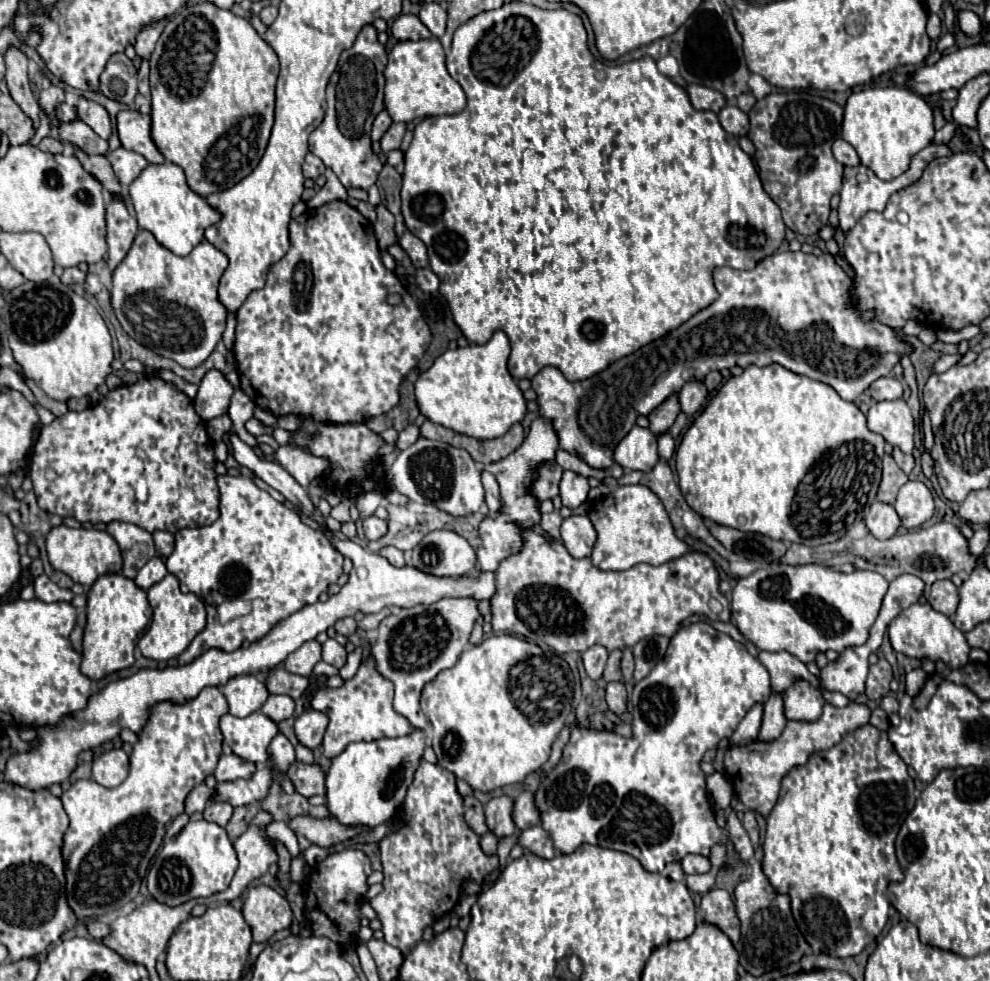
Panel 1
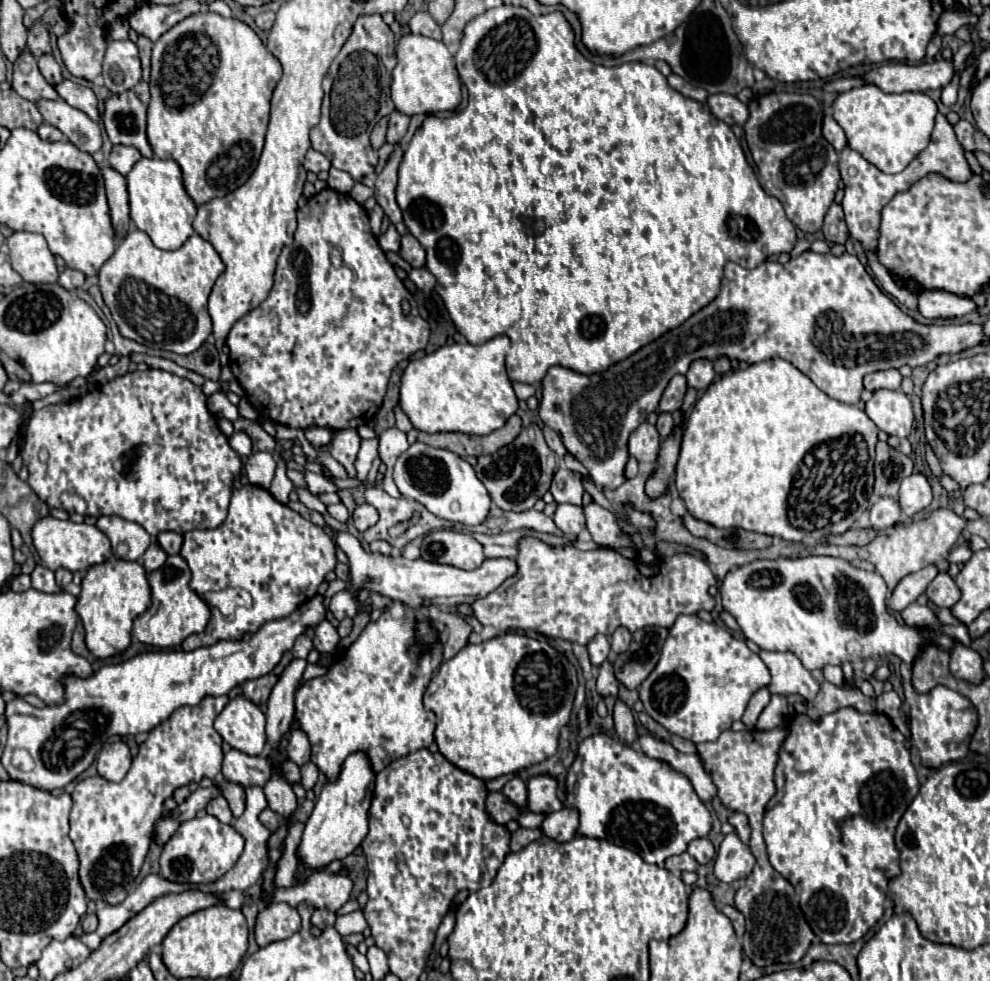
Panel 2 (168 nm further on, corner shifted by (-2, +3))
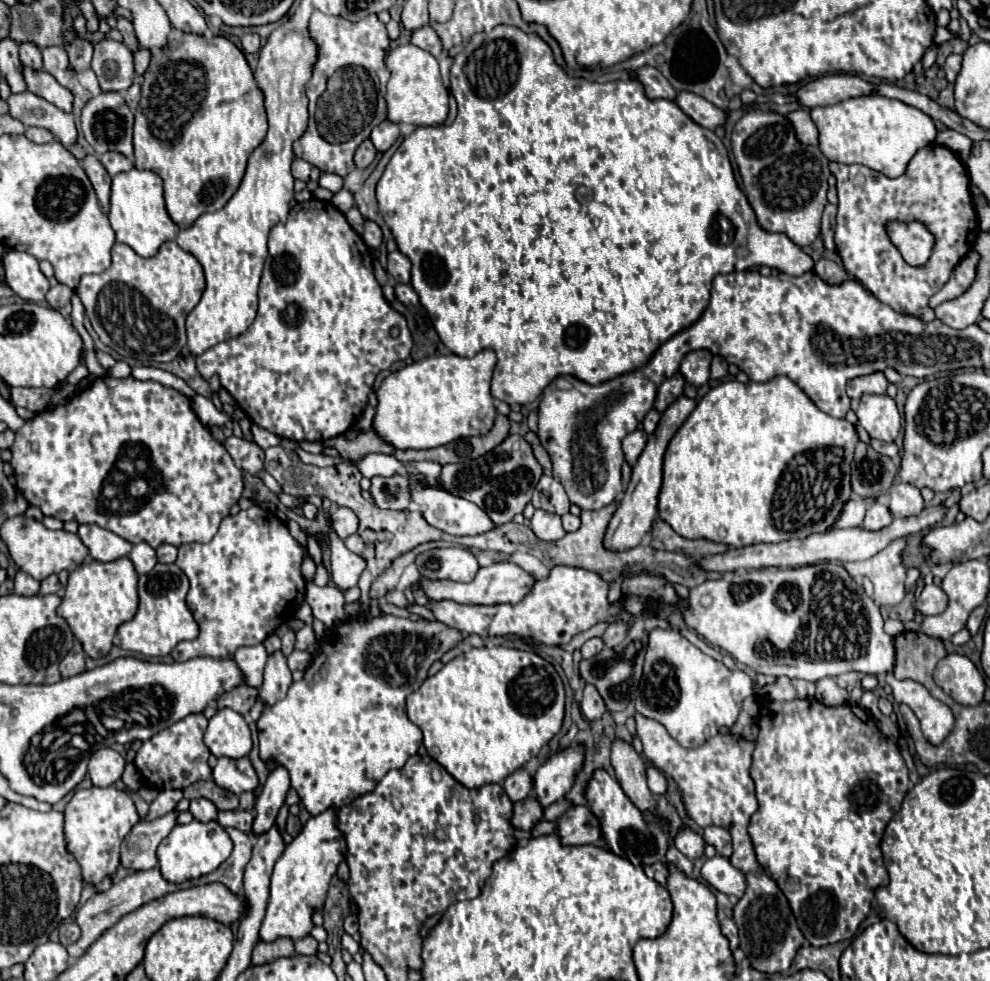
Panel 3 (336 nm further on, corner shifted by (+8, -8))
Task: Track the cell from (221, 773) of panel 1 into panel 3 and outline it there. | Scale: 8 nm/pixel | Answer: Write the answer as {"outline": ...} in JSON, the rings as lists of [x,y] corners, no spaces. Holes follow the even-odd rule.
{"outline":[[[246,756],[238,760],[220,758],[216,768],[212,770],[212,776],[220,788],[234,794],[242,794],[246,790],[252,792],[258,786],[258,776],[254,774],[254,768]]]}

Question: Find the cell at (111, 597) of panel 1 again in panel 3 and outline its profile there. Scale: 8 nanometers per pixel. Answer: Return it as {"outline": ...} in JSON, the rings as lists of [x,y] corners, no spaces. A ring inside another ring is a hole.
{"outline":[[[126,556],[114,562],[84,562],[70,572],[66,594],[62,598],[62,604],[58,606],[58,614],[66,618],[68,626],[72,628],[74,636],[82,642],[84,652],[90,658],[106,656],[112,648],[112,640],[118,626],[134,618],[138,610],[136,580],[138,574],[134,570],[134,564]]]}

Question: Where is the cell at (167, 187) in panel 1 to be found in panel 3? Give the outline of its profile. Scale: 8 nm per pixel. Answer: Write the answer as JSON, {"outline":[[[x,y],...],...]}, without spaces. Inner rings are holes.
{"outline":[[[136,168],[128,172],[120,172],[112,178],[108,218],[116,232],[116,242],[128,244],[138,256],[144,256],[144,258],[154,256],[164,242],[174,240],[174,234],[178,228],[170,220],[166,206],[164,206],[162,178],[154,172],[136,170]]]}

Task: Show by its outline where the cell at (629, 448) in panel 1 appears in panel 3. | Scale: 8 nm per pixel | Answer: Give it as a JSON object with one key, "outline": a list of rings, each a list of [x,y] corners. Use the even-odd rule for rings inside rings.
{"outline":[[[642,428],[630,432],[630,434],[622,440],[622,450],[624,450],[626,462],[628,462],[630,466],[636,464],[636,460],[638,460],[638,456],[642,454],[646,442],[648,442],[648,434],[646,434]]]}

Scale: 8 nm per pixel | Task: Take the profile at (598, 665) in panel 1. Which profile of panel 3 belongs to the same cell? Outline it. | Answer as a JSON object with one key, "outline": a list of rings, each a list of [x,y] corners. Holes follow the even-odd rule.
{"outline":[[[590,638],[590,640],[584,642],[584,646],[582,646],[580,650],[582,650],[582,656],[584,656],[584,658],[592,658],[592,656],[596,656],[602,648],[604,648],[602,638]]]}

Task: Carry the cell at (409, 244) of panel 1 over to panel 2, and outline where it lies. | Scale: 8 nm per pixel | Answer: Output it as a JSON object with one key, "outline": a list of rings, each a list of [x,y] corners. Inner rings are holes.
{"outline":[[[406,233],[406,235],[402,237],[400,257],[406,259],[412,267],[424,267],[424,265],[426,265],[426,251],[424,251],[424,247],[418,243],[418,239],[412,237],[410,233]]]}

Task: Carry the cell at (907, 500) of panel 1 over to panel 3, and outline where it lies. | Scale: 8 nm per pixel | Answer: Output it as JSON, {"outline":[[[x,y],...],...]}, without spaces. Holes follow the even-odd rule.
{"outline":[[[898,482],[898,484],[892,486],[888,508],[890,508],[892,516],[896,516],[896,518],[900,518],[900,516],[914,516],[914,514],[922,512],[924,500],[922,500],[920,490],[916,486]]]}

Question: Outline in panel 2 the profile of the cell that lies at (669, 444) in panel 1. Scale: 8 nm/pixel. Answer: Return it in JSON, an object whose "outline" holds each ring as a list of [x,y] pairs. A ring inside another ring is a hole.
{"outline":[[[660,413],[656,429],[658,429],[662,441],[666,441],[672,435],[672,431],[674,431],[674,419],[672,419],[672,415],[670,413]]]}

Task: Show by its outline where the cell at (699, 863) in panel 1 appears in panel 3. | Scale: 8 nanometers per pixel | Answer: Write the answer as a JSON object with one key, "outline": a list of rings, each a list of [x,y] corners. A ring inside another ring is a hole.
{"outline":[[[686,824],[678,830],[678,834],[676,834],[676,838],[674,838],[674,844],[676,844],[676,848],[684,854],[684,856],[688,856],[690,860],[696,860],[696,858],[700,858],[702,854],[704,854],[704,838],[698,834],[698,832],[694,832],[692,828],[688,828]]]}

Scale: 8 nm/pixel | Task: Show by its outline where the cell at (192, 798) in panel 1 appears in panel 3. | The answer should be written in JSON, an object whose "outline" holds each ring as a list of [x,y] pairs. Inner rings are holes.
{"outline":[[[162,790],[152,802],[150,802],[150,808],[148,808],[148,814],[142,818],[146,822],[150,820],[156,820],[168,812],[174,810],[174,806],[182,800],[182,792],[180,790]]]}

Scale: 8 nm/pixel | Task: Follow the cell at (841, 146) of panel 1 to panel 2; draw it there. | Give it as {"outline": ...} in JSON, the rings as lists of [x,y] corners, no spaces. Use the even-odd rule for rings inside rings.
{"outline":[[[826,113],[824,115],[824,125],[822,125],[822,135],[826,137],[828,143],[834,145],[834,149],[840,153],[844,147],[848,147],[848,141],[846,141],[846,135],[842,131],[842,127],[834,121],[832,113]]]}

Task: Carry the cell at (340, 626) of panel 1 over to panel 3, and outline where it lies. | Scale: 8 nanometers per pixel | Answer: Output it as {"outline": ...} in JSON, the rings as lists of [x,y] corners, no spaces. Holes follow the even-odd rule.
{"outline":[[[308,584],[306,602],[310,604],[314,618],[322,620],[328,628],[334,628],[344,620],[344,594],[334,586]]]}

